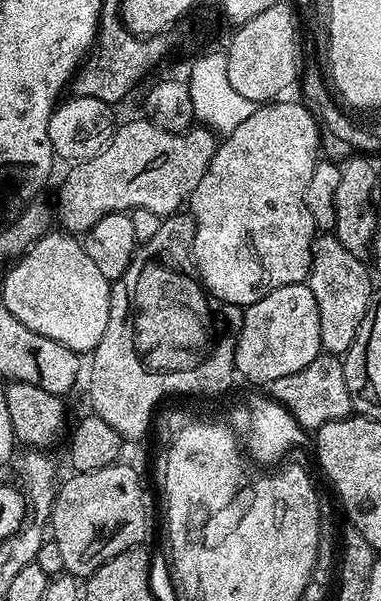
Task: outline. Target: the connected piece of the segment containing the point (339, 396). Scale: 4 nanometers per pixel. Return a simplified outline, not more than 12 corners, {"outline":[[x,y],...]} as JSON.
{"outline":[[342,358],[268,383],[307,432],[351,417]]}

